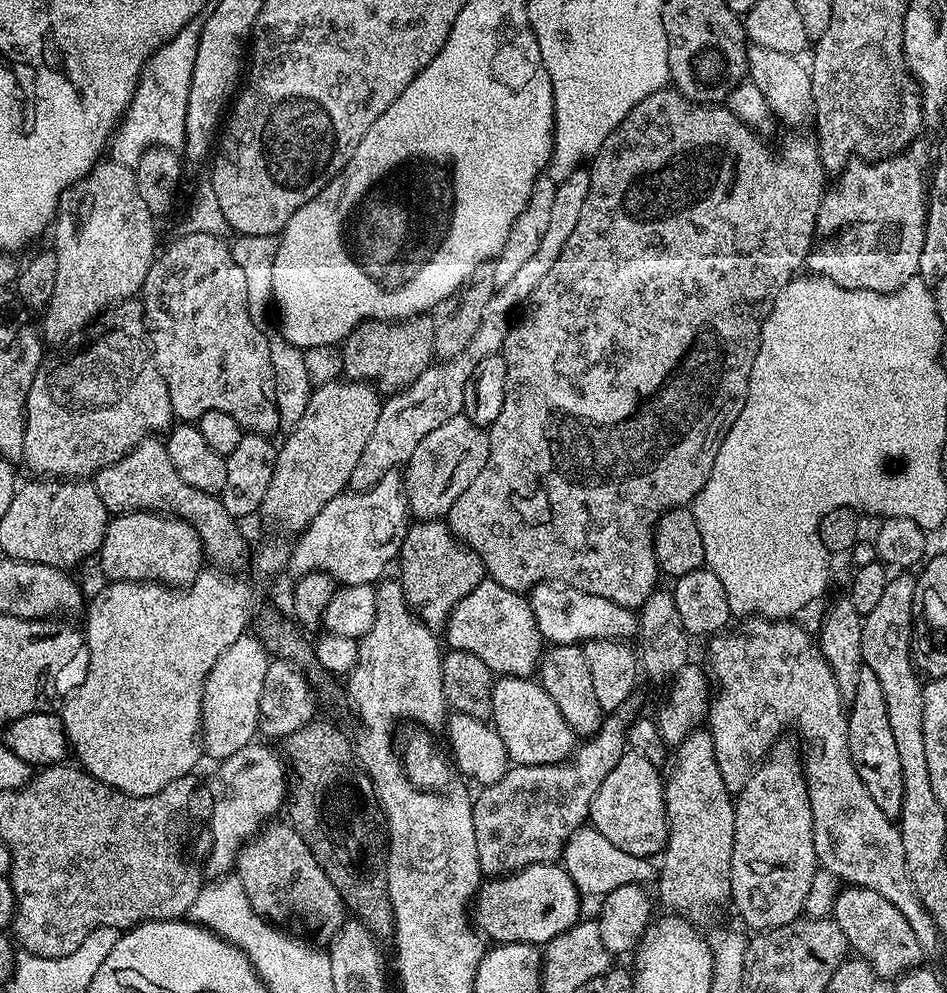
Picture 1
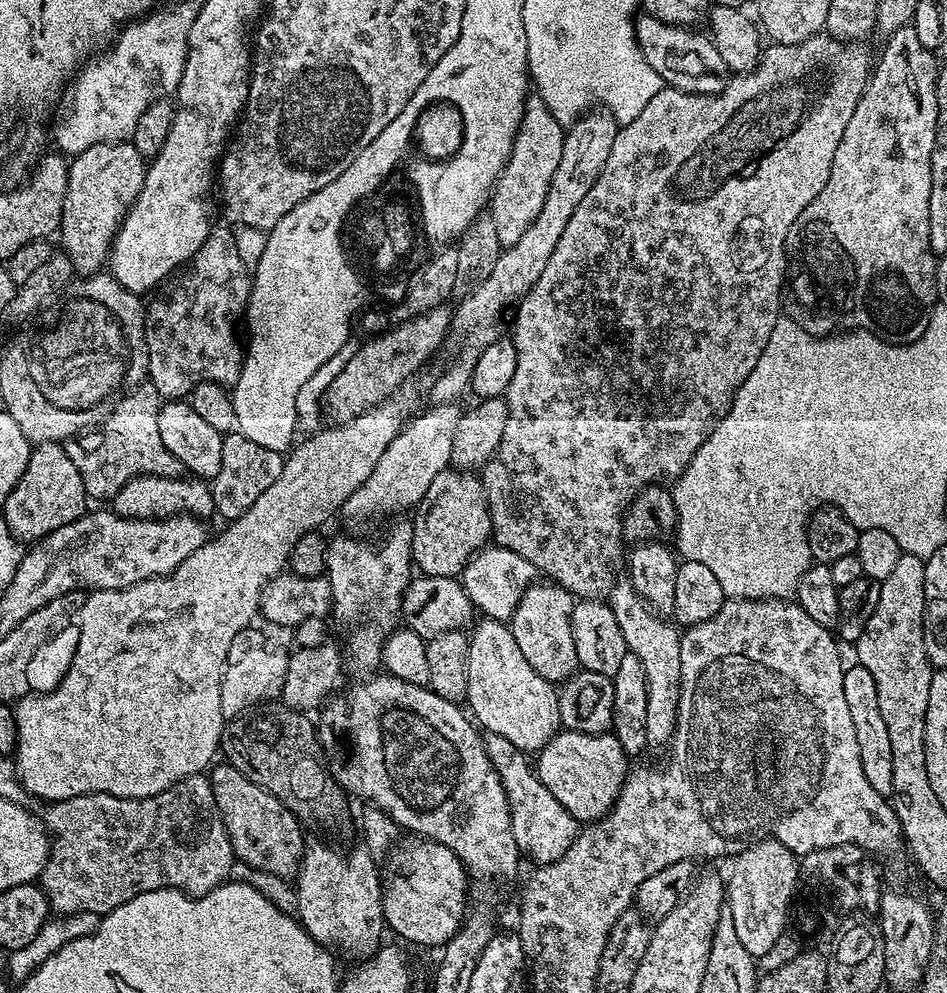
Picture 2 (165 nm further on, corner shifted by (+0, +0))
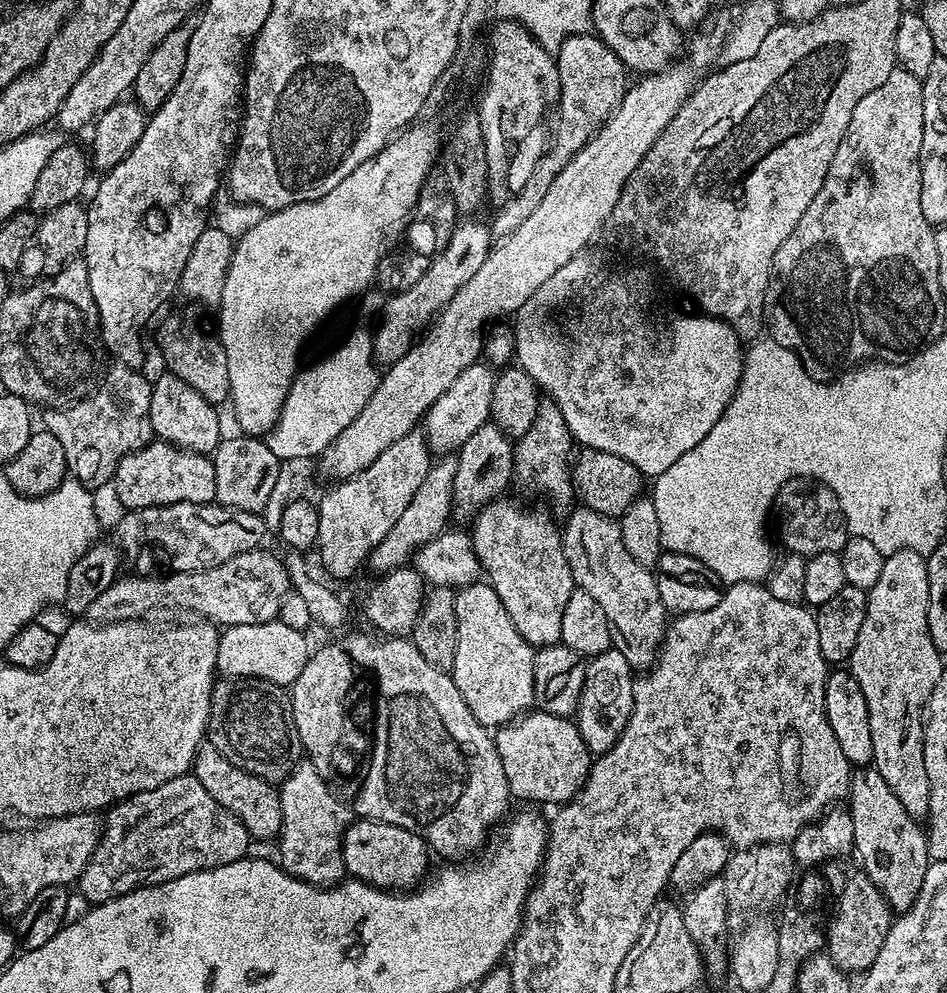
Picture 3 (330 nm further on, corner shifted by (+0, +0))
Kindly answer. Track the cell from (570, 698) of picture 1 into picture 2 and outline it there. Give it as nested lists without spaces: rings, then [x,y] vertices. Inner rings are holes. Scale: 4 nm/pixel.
[[[537,582],[522,594],[510,621],[514,642],[518,642],[518,650],[522,650],[526,662],[530,662],[538,675],[554,686],[571,678],[580,668],[572,629],[573,603],[572,593],[561,584]]]

